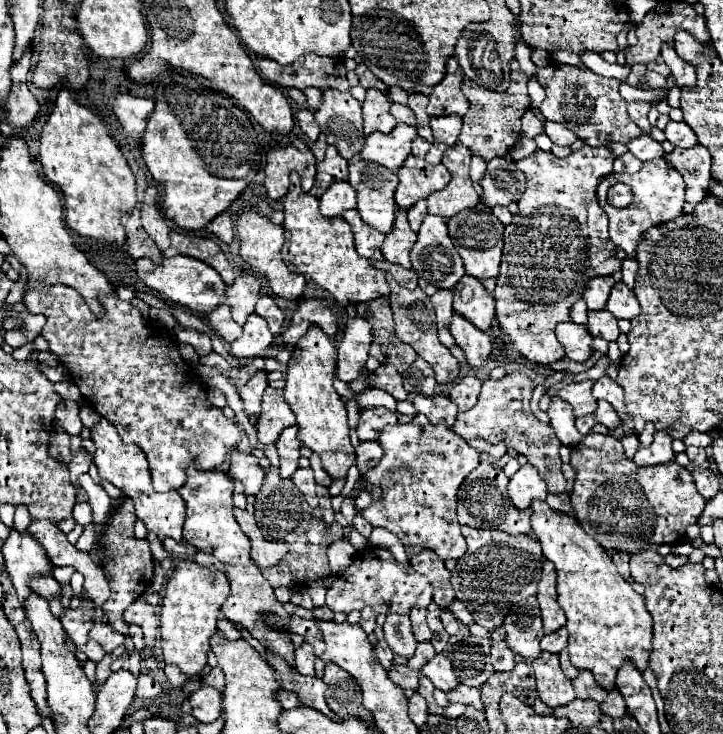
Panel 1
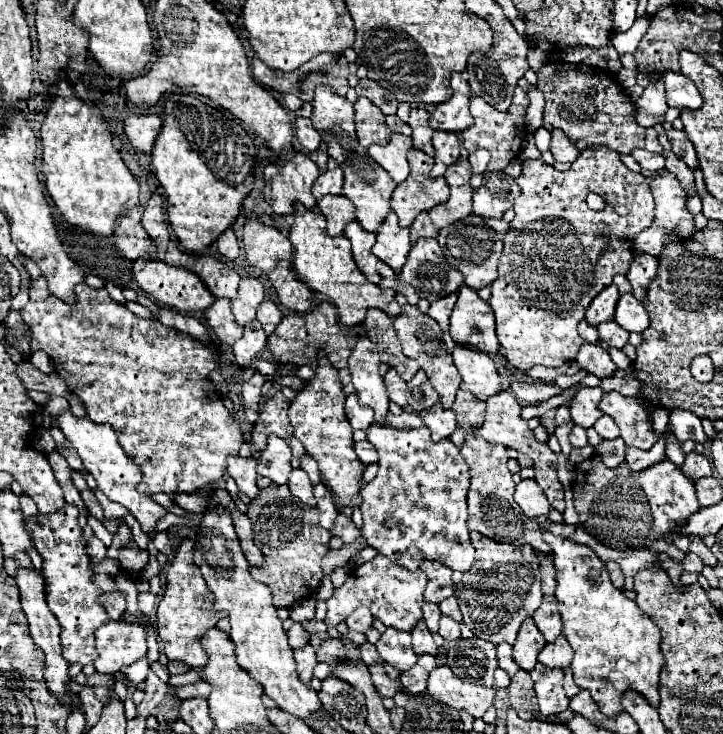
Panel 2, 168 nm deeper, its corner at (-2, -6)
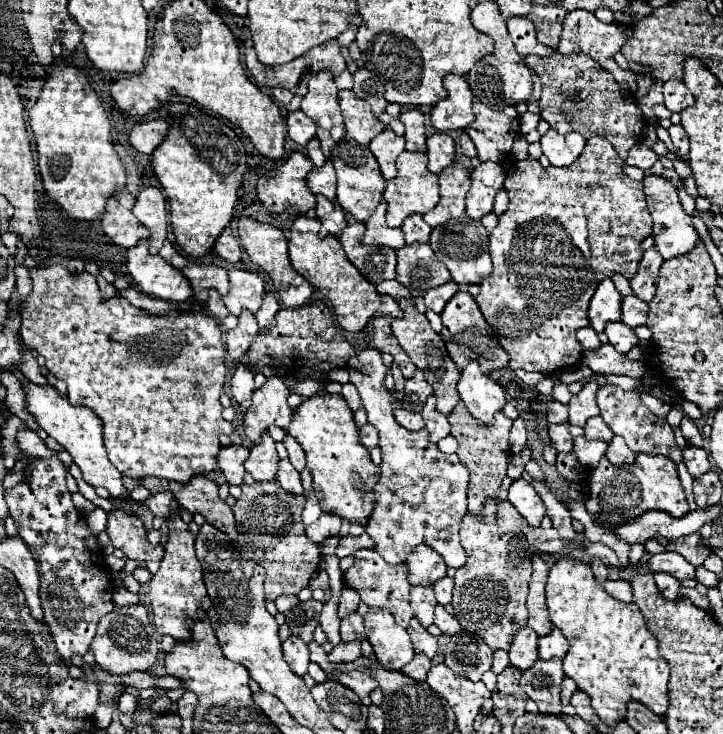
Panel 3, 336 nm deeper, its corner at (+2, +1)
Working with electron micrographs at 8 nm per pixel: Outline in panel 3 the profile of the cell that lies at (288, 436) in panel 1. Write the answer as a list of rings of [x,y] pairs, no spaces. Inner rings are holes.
[[[262,433],[262,441],[250,449],[250,457],[244,467],[256,481],[270,481],[278,471],[278,453],[274,447],[274,439],[268,433]]]

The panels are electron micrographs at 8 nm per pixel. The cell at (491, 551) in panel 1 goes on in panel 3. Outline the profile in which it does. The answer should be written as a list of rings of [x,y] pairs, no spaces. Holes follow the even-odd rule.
[[[488,499],[486,507],[482,509],[482,515],[486,517],[486,521],[478,521],[470,513],[466,513],[466,517],[462,519],[460,543],[466,551],[466,555],[468,555],[468,561],[454,575],[452,607],[454,607],[454,617],[458,619],[458,623],[462,625],[464,631],[478,633],[478,637],[482,637],[492,651],[496,651],[496,649],[506,649],[508,651],[516,629],[524,627],[526,621],[528,621],[526,593],[528,593],[528,581],[530,581],[530,575],[532,575],[532,553],[528,551],[528,541],[522,535],[514,535],[514,533],[500,535],[496,531],[494,513],[496,513],[494,501]]]

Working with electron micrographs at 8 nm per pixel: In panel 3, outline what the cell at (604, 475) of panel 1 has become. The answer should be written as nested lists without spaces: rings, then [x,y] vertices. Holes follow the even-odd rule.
[[[638,453],[636,463],[632,465],[610,465],[610,461],[602,457],[596,469],[586,471],[586,483],[590,491],[584,499],[584,505],[604,529],[610,529],[610,525],[622,525],[622,521],[632,521],[640,515],[640,509],[642,513],[658,509],[670,513],[672,517],[682,517],[690,511],[684,489],[680,485],[678,467],[674,461],[662,455]]]

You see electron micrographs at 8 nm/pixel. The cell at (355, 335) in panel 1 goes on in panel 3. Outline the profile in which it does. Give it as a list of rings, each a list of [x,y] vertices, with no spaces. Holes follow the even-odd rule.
[[[364,349],[350,357],[348,373],[350,383],[356,385],[362,407],[366,409],[368,423],[380,433],[380,477],[374,485],[374,509],[366,523],[366,533],[374,539],[376,551],[386,557],[388,563],[406,563],[406,557],[418,547],[432,547],[448,567],[462,567],[466,553],[460,545],[458,529],[466,515],[466,485],[468,469],[460,463],[458,455],[446,455],[436,443],[430,443],[426,429],[408,431],[398,425],[392,415],[390,391],[384,387],[386,365],[380,359],[378,349]]]

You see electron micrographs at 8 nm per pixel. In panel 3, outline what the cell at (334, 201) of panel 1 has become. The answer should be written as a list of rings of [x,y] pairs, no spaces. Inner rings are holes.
[[[316,195],[316,201],[318,201],[316,217],[322,223],[320,235],[338,235],[338,233],[342,233],[342,229],[346,227],[346,213],[344,213],[344,209],[338,203],[328,201],[322,195]]]

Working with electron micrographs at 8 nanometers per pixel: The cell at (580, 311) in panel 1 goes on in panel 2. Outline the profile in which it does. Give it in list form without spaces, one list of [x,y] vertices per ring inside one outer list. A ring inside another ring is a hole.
[[[582,320],[582,324],[578,324],[578,334],[582,336],[582,340],[586,340],[590,344],[598,344],[598,340],[600,340],[598,330],[594,326],[590,326],[590,324],[586,324],[584,320]]]

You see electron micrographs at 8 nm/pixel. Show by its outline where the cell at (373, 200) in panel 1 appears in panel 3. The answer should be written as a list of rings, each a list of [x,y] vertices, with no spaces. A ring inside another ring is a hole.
[[[350,137],[342,139],[334,149],[332,149],[332,163],[338,173],[338,193],[336,201],[342,205],[342,209],[352,215],[356,221],[368,221],[378,203],[382,201],[382,193],[386,187],[386,179],[382,177],[378,163],[374,161],[372,151],[366,145],[358,145]]]

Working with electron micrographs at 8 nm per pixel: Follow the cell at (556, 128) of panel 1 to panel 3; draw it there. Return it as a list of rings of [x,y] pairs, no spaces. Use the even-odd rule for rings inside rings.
[[[548,129],[546,135],[540,139],[542,143],[542,153],[548,157],[552,165],[572,165],[576,157],[582,153],[586,139],[580,133],[566,133],[560,135],[556,129]]]

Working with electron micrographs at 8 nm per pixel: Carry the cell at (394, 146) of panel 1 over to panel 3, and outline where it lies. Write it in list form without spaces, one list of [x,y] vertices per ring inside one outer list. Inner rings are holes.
[[[384,129],[380,135],[376,135],[372,141],[370,141],[370,151],[374,153],[378,165],[380,165],[380,171],[382,171],[382,177],[384,179],[394,179],[396,177],[396,157],[404,151],[404,137],[396,135],[394,131],[390,129]]]

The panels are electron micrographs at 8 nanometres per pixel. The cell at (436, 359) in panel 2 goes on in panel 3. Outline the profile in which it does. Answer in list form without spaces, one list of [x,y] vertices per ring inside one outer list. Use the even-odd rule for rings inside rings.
[[[406,299],[398,301],[398,305],[404,309],[404,317],[400,319],[394,319],[392,321],[392,333],[396,335],[400,347],[408,353],[408,357],[414,361],[416,367],[420,367],[426,375],[426,381],[434,387],[434,395],[438,397],[438,403],[436,403],[436,409],[444,415],[448,415],[456,403],[458,403],[458,391],[456,391],[456,383],[458,383],[458,377],[460,377],[460,371],[458,367],[454,365],[454,361],[450,361],[450,355],[446,353],[446,345],[442,341],[442,337],[430,327],[430,321],[426,319],[424,313],[418,313],[414,307],[408,305]]]

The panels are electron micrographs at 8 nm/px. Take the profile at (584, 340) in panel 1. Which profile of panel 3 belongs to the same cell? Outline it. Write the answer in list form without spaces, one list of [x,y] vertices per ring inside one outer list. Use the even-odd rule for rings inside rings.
[[[604,343],[594,351],[584,351],[582,363],[586,363],[594,373],[602,375],[628,375],[640,379],[646,373],[644,361],[630,361],[626,355],[616,353],[610,343]]]

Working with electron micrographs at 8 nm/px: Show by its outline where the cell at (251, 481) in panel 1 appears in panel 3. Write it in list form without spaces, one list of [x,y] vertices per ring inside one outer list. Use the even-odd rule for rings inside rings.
[[[232,445],[232,447],[224,447],[218,453],[218,467],[222,469],[228,485],[242,485],[244,483],[244,447],[240,445]]]

